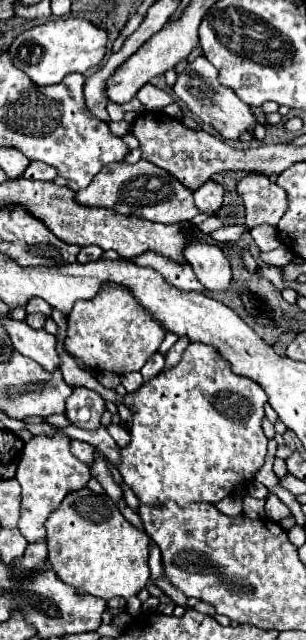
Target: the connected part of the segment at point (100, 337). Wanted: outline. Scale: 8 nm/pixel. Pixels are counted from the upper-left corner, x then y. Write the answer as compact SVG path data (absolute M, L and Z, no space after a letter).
M105 282L95 298L79 300L69 312L65 348L95 372L127 374L143 368L165 340L165 334L167 330L143 310L127 286Z

